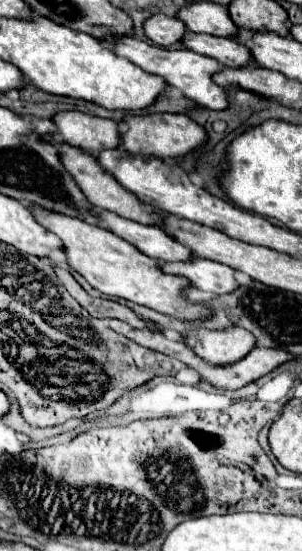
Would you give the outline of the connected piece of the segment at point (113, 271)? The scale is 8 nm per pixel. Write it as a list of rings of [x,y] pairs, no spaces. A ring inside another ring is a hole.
[[[31,207],[31,213],[43,227],[53,231],[63,241],[63,251],[67,265],[81,273],[91,287],[97,291],[129,299],[139,305],[147,305],[159,313],[183,319],[183,321],[197,321],[209,315],[209,311],[201,305],[185,303],[181,299],[181,291],[189,287],[189,281],[185,277],[167,275],[159,269],[159,263],[147,255],[143,255],[139,249],[135,249],[131,243],[123,241],[121,237],[97,227],[83,223],[81,219],[71,219],[69,215],[55,215],[55,211],[43,211],[41,207]]]

